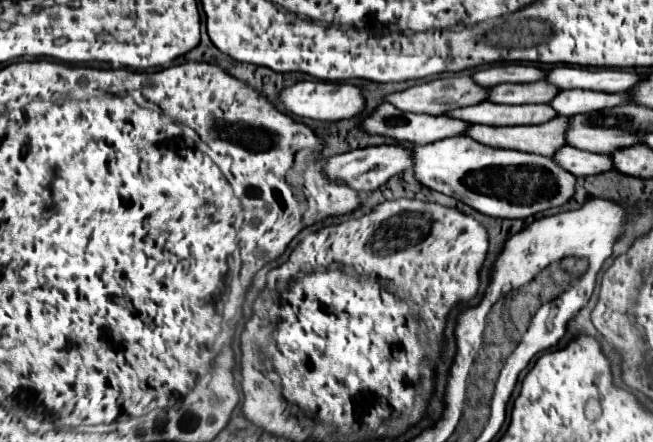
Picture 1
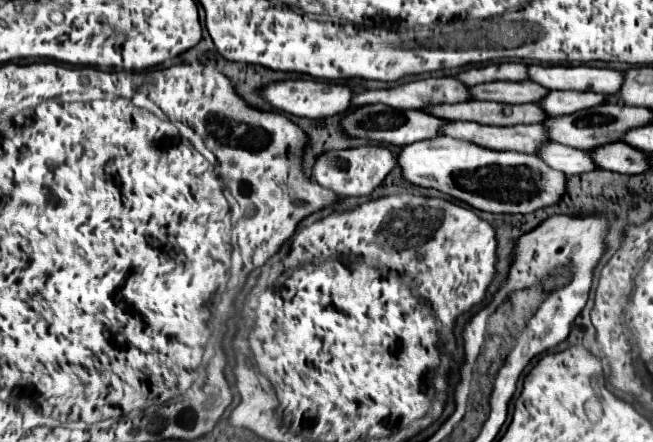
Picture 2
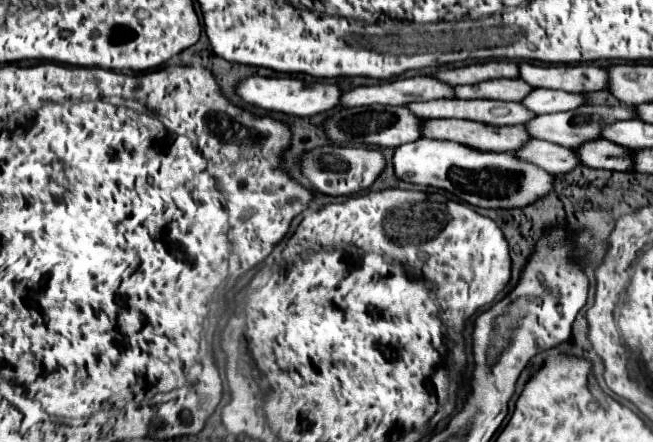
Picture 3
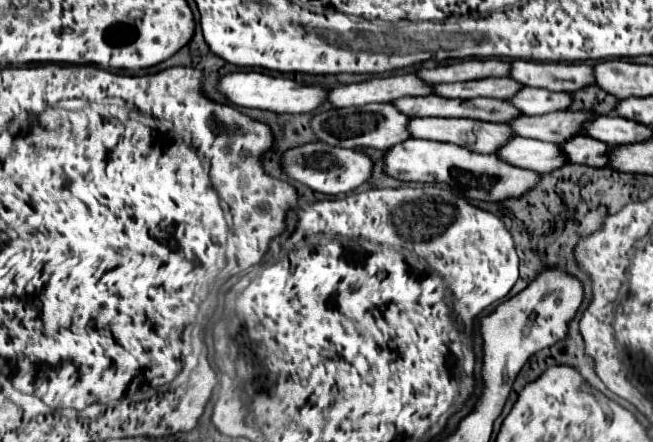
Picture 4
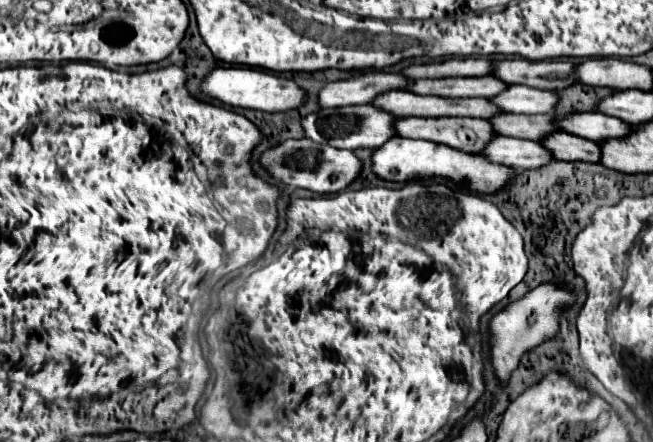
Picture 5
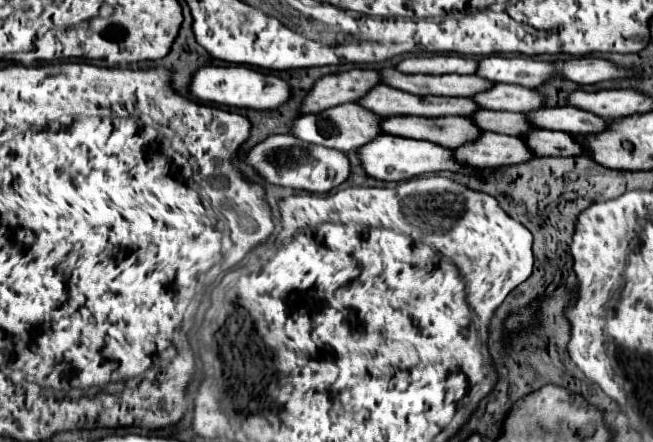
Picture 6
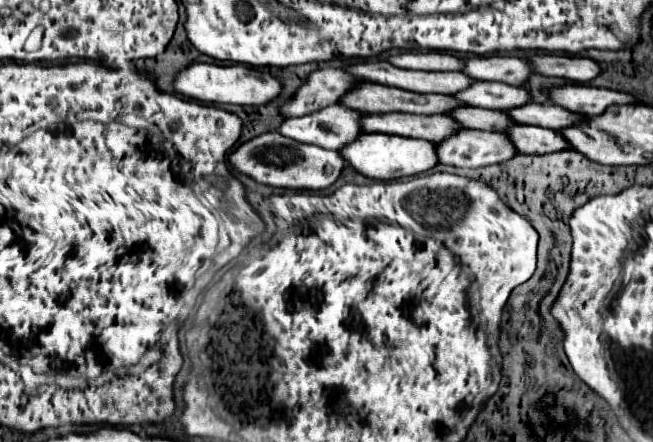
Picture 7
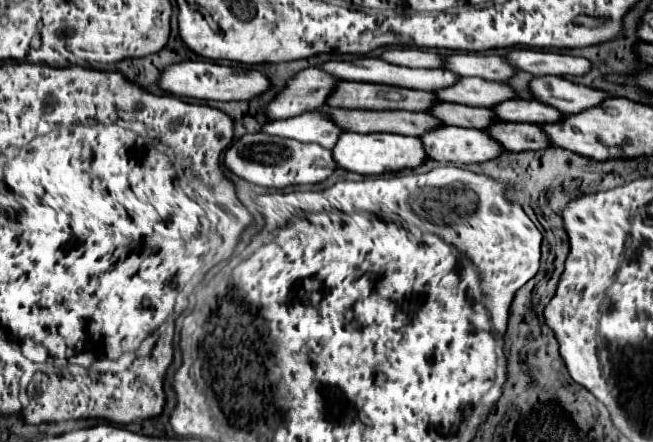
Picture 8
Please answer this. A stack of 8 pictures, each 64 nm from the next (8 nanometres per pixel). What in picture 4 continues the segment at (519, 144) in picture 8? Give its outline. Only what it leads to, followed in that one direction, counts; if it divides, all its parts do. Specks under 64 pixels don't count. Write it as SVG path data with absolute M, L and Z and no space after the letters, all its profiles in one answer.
M574 136L568 142L558 144L568 162L586 164L594 168L608 166L608 144L590 136Z

